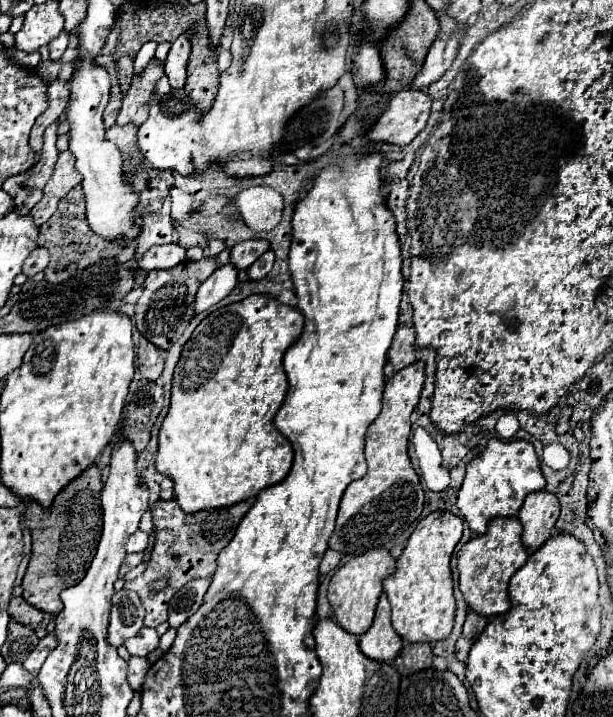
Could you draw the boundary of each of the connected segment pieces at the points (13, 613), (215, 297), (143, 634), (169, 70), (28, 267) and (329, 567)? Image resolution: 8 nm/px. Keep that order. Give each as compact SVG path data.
M12 597L10 599L10 605L8 605L8 613L14 621L22 623L22 625L28 625L30 629L38 629L40 627L40 621L44 617L42 611L38 611L36 607L32 607L30 603L26 603L22 597Z
M232 263L214 271L212 277L208 277L196 293L196 313L206 311L208 307L224 299L236 287L236 283L238 283L238 269Z
M142 627L138 635L124 641L124 647L130 651L130 655L146 657L148 653L152 653L152 651L158 647L158 639L160 639L160 637L158 637L156 629Z
M184 31L184 35L180 35L172 43L172 49L164 63L164 71L170 79L170 85L176 89L182 89L186 83L186 63L190 59L190 49L192 49L190 37L192 37L192 31Z
M38 247L38 249L34 249L34 251L32 251L32 255L26 259L22 273L26 273L28 277L34 277L36 273L44 271L44 269L46 269L46 265L48 265L48 249Z
M328 549L328 551L324 553L322 561L320 561L320 573L322 573L322 575L332 573L332 571L338 567L338 561L340 561L340 553L338 553L338 551Z

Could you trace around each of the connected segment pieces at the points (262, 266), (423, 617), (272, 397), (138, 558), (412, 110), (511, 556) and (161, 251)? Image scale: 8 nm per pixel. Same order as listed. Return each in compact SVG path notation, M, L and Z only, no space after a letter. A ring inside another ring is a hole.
M266 251L262 257L258 257L258 259L248 267L248 277L250 277L252 281L258 281L258 279L262 279L262 277L266 277L266 275L270 273L272 265L274 265L274 253L272 253L272 251Z
M434 511L420 519L408 545L396 559L396 571L384 579L384 591L392 605L392 625L396 633L408 641L436 643L450 635L454 627L456 599L452 595L450 557L462 537L462 519L450 511Z
M250 295L240 303L230 303L212 311L200 321L184 345L174 369L170 409L158 431L156 471L174 481L176 501L186 513L246 501L288 475L294 453L290 441L274 427L274 415L288 393L282 357L298 339L302 327L304 315L298 309L284 305L274 297Z
M128 553L126 559L124 559L124 563L122 563L122 567L120 567L120 571L118 571L118 575L124 577L132 567L136 567L138 563L142 563L142 559L144 559L144 553Z
M400 91L368 133L368 141L388 141L394 145L410 143L430 117L432 97L426 91Z
M498 517L498 519L492 519L492 523L488 523L488 531L484 535L474 537L460 547L458 551L460 581L458 583L470 611L484 617L496 617L496 615L504 615L510 609L510 597L508 597L510 577L528 559L528 551L520 541L520 533L522 533L522 525L516 517L506 517L506 519Z
M158 245L148 249L142 259L138 261L138 267L144 271L152 269L170 269L178 263L186 261L186 249L180 245Z

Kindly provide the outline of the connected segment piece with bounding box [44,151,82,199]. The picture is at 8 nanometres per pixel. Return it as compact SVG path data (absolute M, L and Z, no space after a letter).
M64 151L58 155L52 179L44 187L44 195L48 197L58 197L62 199L72 187L82 183L82 175L74 167L74 155L70 151Z

